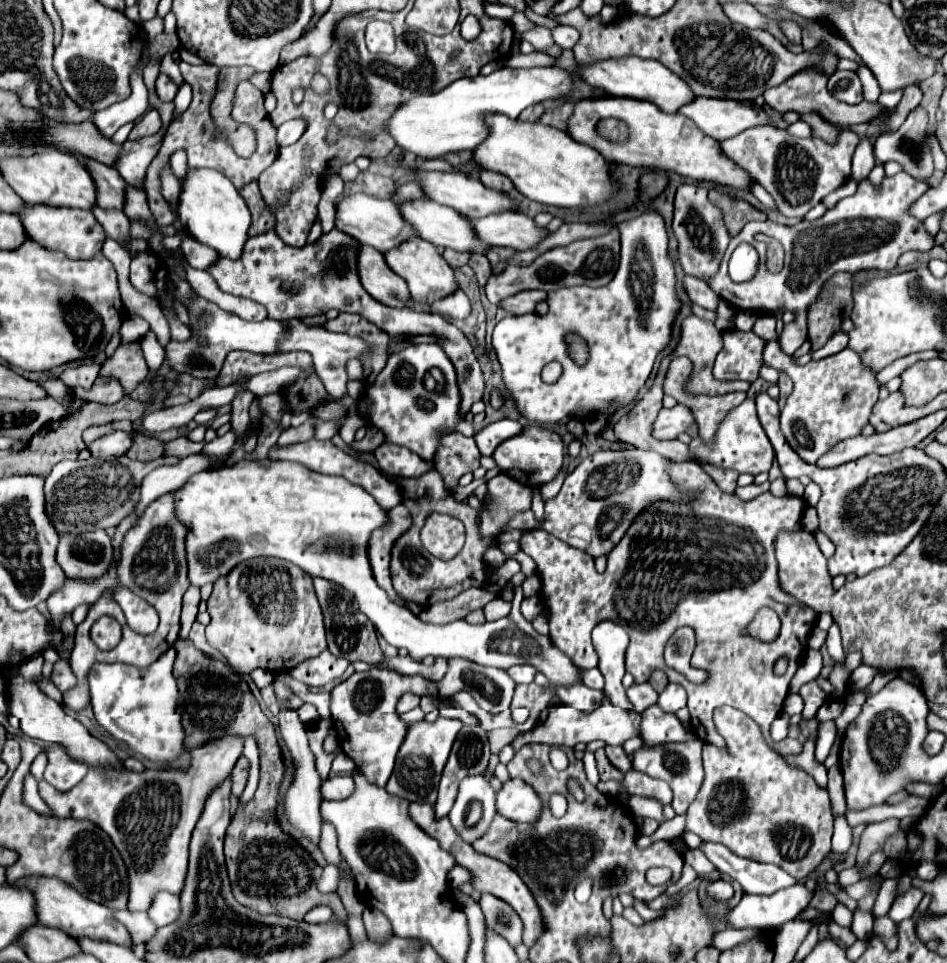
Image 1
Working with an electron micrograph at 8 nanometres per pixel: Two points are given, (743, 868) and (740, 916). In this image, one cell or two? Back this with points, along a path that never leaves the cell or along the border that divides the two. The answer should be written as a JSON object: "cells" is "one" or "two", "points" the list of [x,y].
{"cells":"two","points":[[744,894],[770,895],[774,892],[780,891],[781,889],[792,887],[797,883]]}

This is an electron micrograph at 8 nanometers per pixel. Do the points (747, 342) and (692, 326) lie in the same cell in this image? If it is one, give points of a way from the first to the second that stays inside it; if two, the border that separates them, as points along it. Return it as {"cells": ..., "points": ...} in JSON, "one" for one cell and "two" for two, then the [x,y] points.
{"cells":"two","points":[[722,332],[723,348],[719,351],[714,362],[713,377],[719,381],[743,380],[752,383]]}

